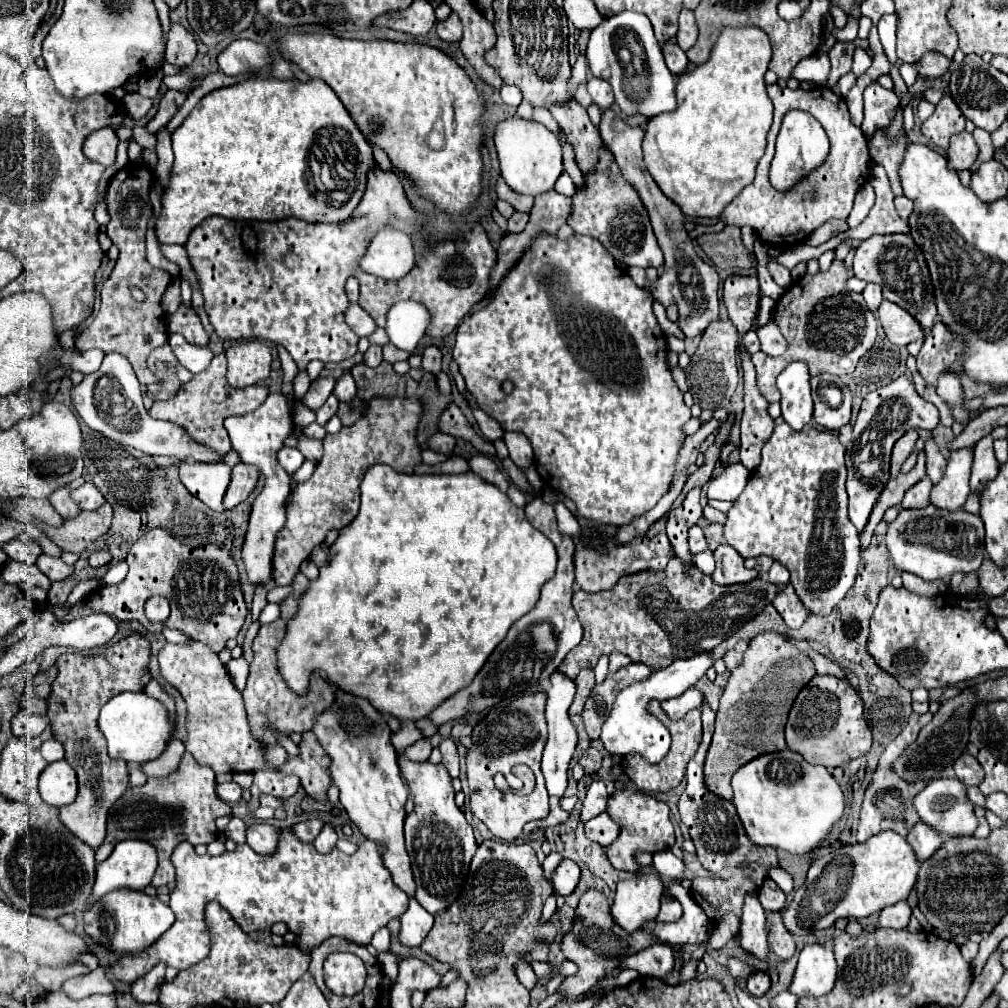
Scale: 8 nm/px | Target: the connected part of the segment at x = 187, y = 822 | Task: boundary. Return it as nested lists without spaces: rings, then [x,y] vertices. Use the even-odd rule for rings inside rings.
[[[185,752],[175,772],[161,778],[147,778],[143,786],[129,788],[113,804],[107,820],[107,838],[97,848],[95,860],[103,862],[117,842],[127,838],[139,838],[145,842],[153,842],[159,856],[159,866],[151,884],[167,886],[175,882],[175,868],[171,864],[173,848],[183,840],[191,842],[193,846],[211,844],[217,838],[215,820],[219,816],[231,816],[231,806],[219,800],[213,788],[215,788],[215,772],[211,770],[211,766],[201,766],[189,752]],[[177,826],[183,826],[181,834],[175,832]]]

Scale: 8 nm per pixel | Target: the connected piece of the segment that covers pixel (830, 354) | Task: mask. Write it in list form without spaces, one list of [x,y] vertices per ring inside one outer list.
[[[833,260],[827,272],[817,272],[815,276],[805,274],[803,278],[795,280],[777,300],[773,320],[777,322],[789,348],[777,358],[769,358],[763,352],[751,354],[751,362],[757,370],[757,388],[769,402],[779,402],[781,396],[775,386],[775,378],[789,362],[807,362],[813,376],[819,376],[823,372],[849,376],[855,370],[859,358],[875,344],[877,320],[873,312],[865,306],[861,294],[847,292],[845,282],[851,276],[853,272],[845,268],[843,262]]]

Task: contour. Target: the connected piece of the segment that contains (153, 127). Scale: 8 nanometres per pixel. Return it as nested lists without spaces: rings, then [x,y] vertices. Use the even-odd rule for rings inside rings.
[[[169,90],[163,98],[161,98],[161,104],[159,104],[159,112],[155,114],[155,118],[145,126],[151,134],[157,134],[177,112],[177,108],[183,104],[185,100],[185,94],[181,96],[181,92],[175,92],[175,90]]]

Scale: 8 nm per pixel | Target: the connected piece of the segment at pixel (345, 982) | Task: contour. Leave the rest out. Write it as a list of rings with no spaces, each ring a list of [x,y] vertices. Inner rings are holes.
[[[331,954],[325,960],[326,986],[339,996],[355,996],[363,990],[367,970],[361,958],[353,954]]]

